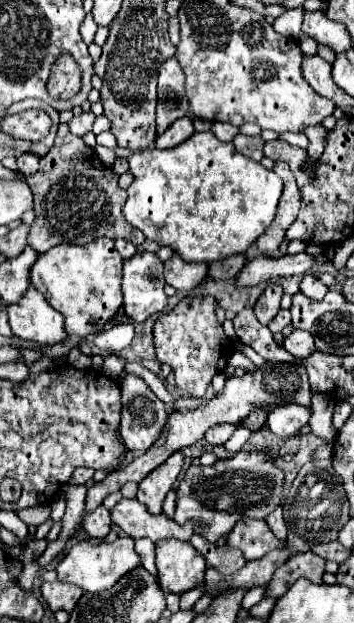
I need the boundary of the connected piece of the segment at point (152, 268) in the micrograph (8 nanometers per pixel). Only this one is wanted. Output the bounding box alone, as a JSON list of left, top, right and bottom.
[123,251,167,323]

